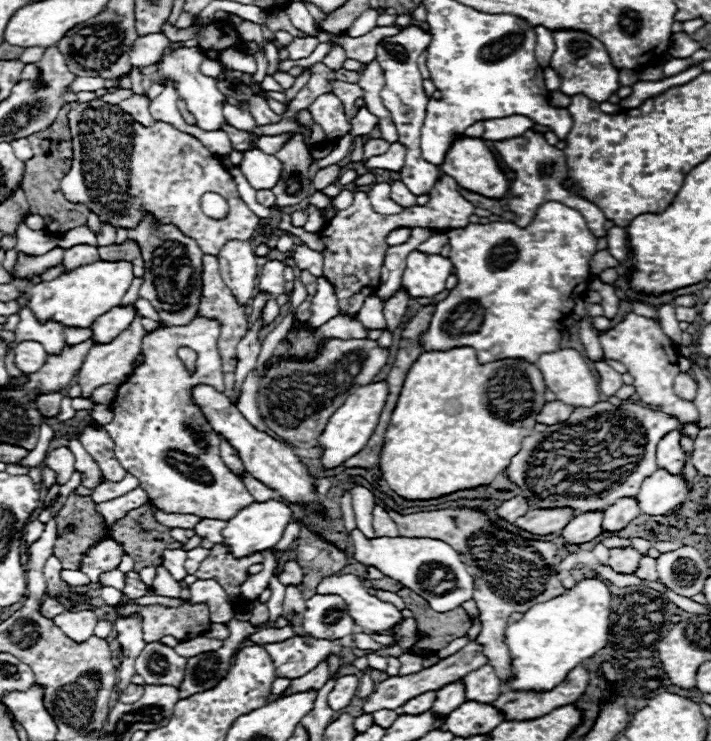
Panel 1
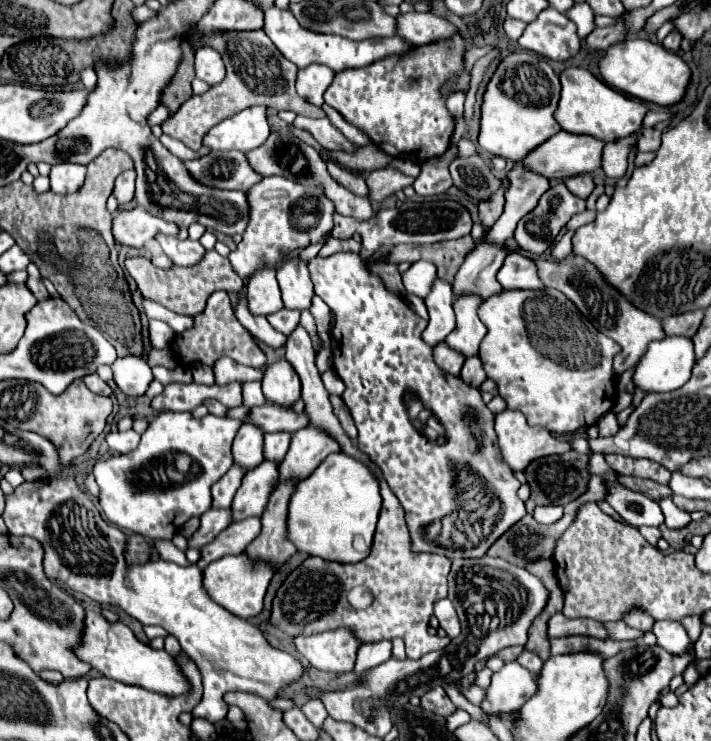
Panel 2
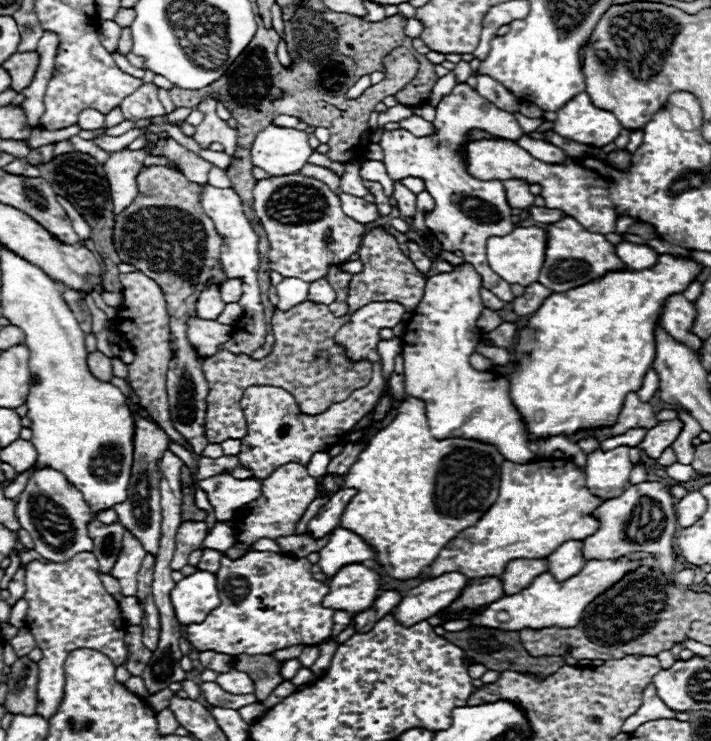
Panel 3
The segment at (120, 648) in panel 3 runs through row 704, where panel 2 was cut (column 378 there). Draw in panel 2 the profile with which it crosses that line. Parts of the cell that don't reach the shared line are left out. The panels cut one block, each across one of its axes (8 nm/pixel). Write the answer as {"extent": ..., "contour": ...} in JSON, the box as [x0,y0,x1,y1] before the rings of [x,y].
{"extent":[262,6,412,72],"contour":[[[272,6],[268,12],[264,12],[264,26],[262,26],[262,30],[274,42],[274,46],[290,62],[294,62],[298,68],[306,68],[308,64],[318,62],[318,64],[326,64],[334,72],[340,72],[340,70],[346,70],[346,68],[368,66],[368,64],[372,64],[372,62],[376,62],[376,60],[380,60],[384,56],[408,52],[412,48],[412,46],[404,44],[402,40],[396,40],[396,36],[392,36],[392,38],[368,38],[364,42],[356,42],[356,40],[344,40],[340,36],[308,32],[308,30],[300,28],[300,24],[296,22],[296,18],[292,16],[290,10],[278,10],[276,6]]]}

